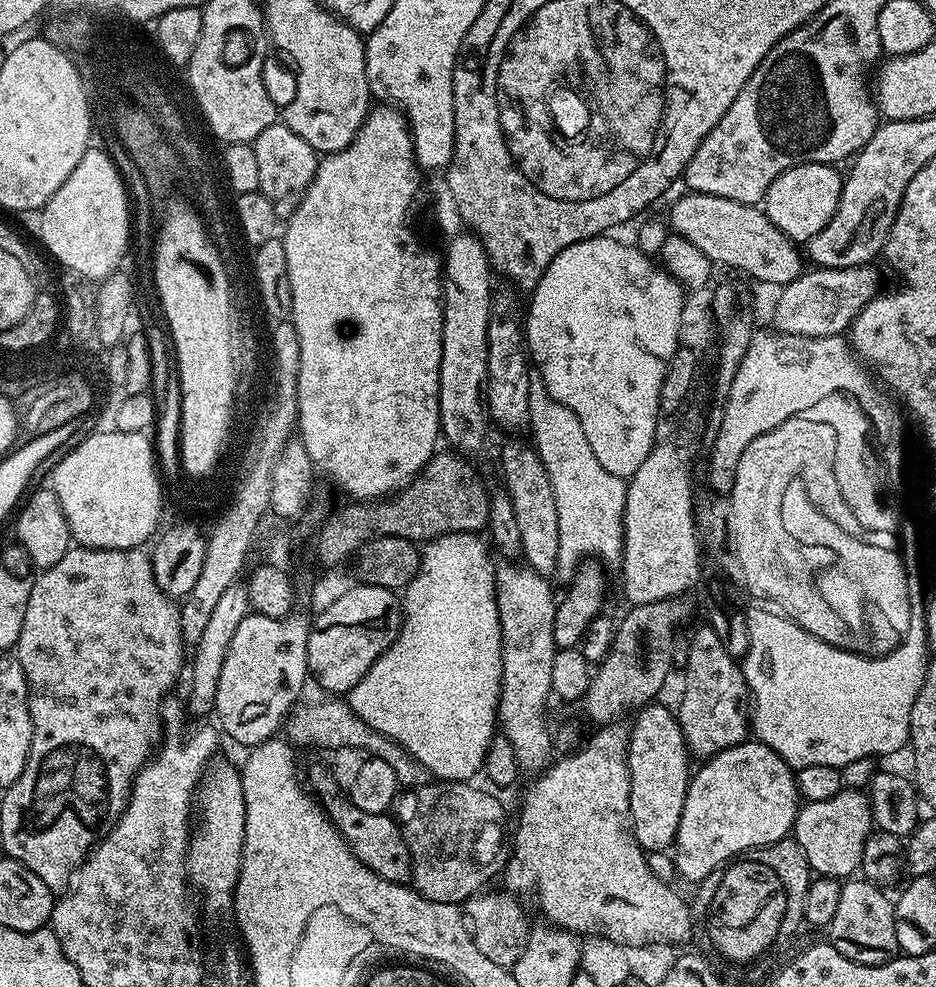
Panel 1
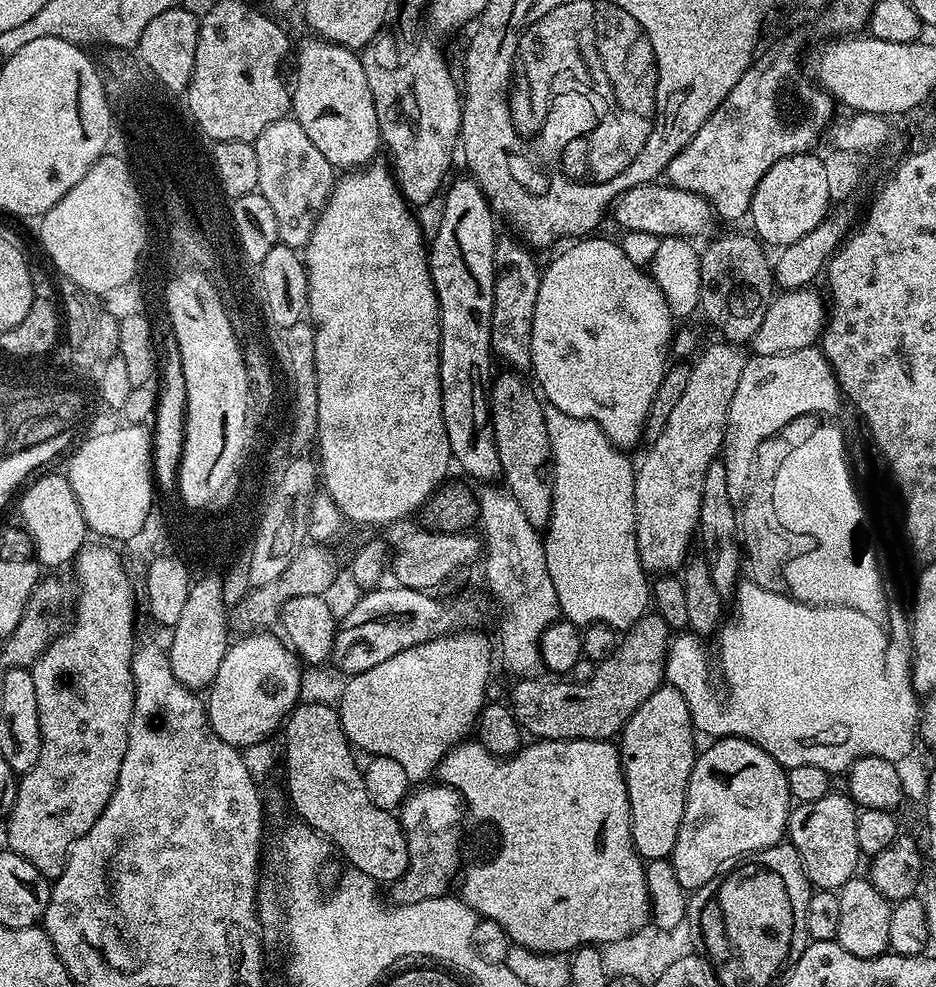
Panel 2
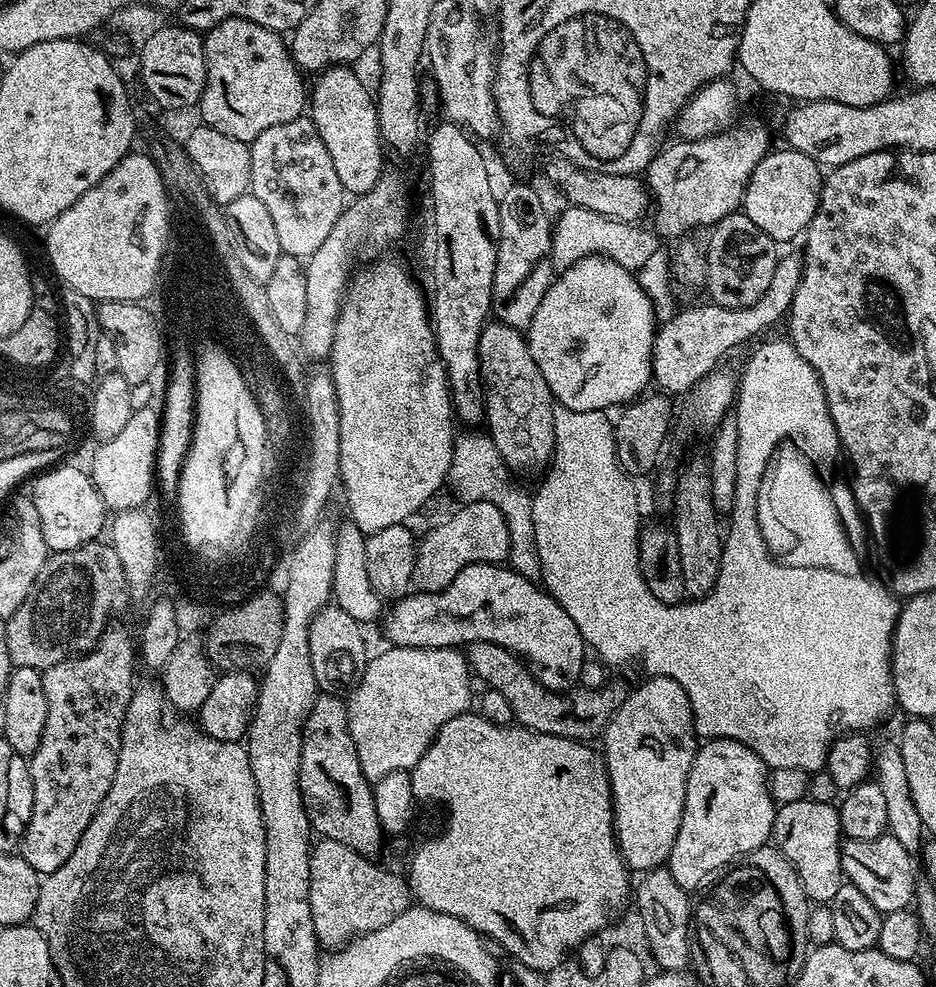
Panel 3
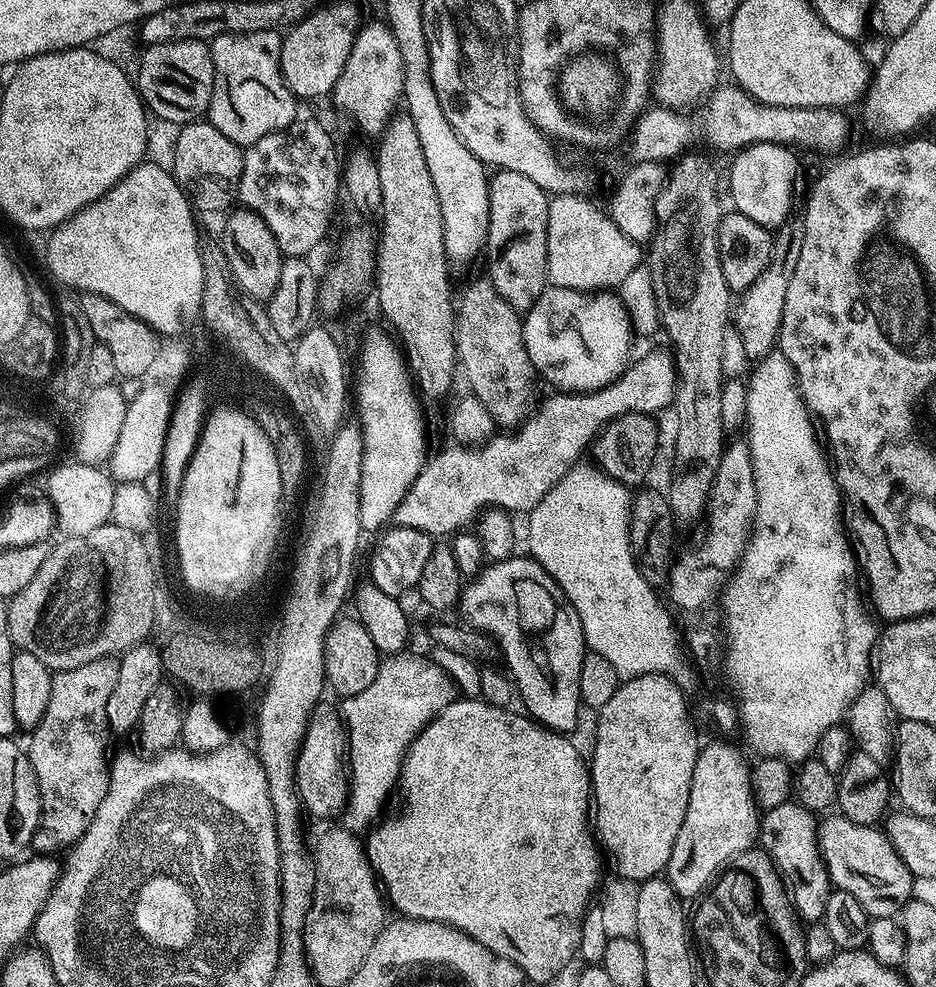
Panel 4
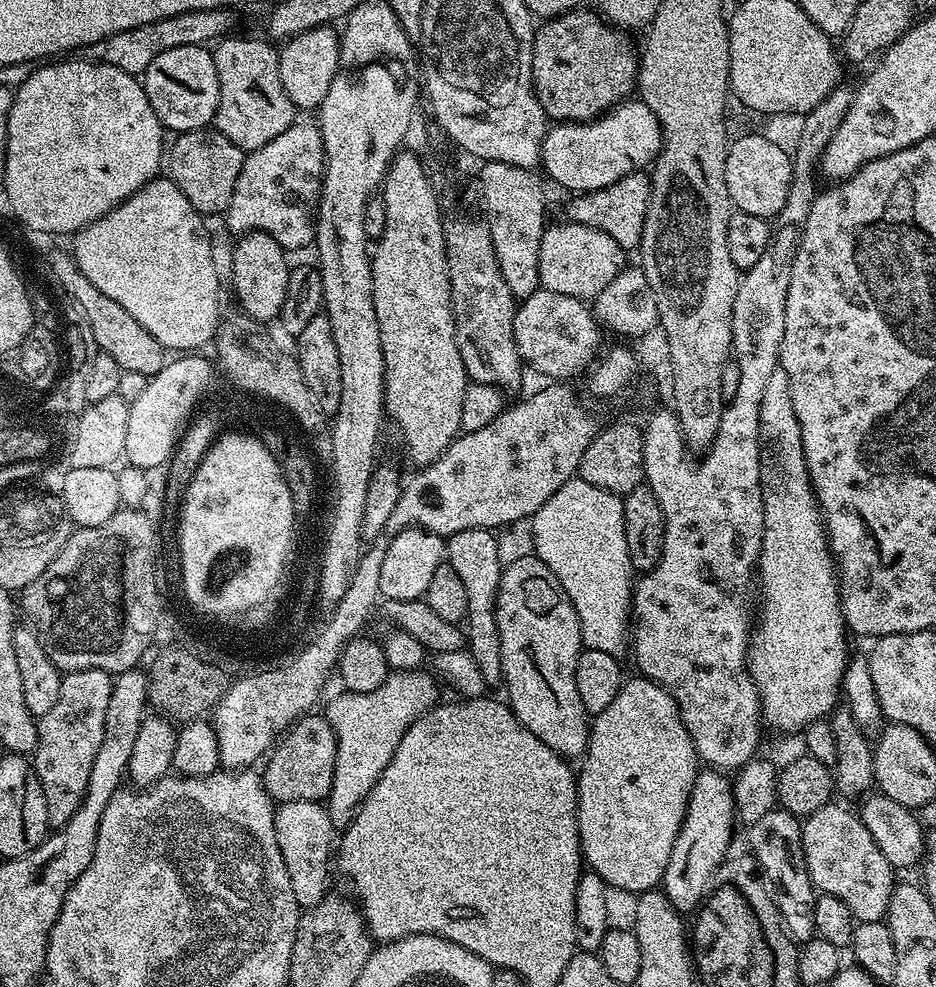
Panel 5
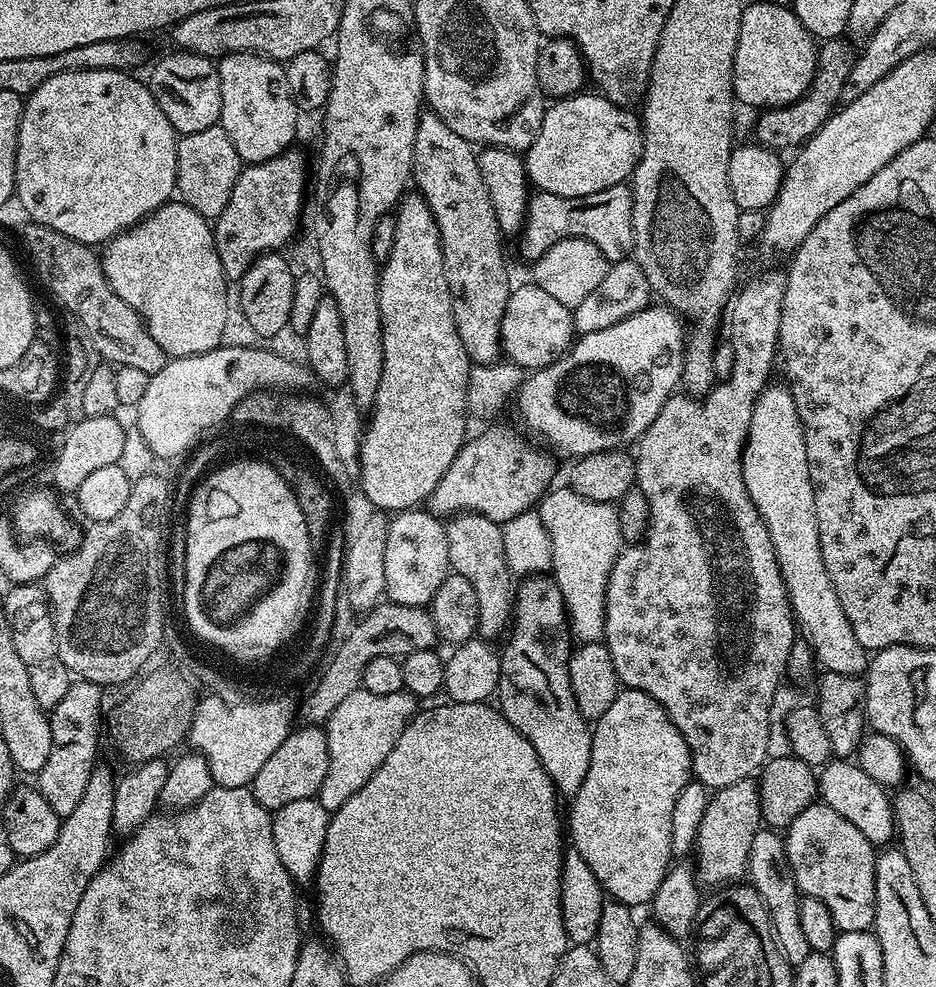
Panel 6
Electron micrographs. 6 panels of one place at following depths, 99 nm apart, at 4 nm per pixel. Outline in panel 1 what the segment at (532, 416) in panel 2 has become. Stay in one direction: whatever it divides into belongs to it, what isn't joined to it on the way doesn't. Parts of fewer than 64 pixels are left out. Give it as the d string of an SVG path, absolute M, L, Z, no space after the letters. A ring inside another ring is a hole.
M512 438L508 445L500 452L500 468L504 471L503 487L508 489L508 497L514 506L514 519L518 522L518 535L522 538L520 547L523 559L527 567L533 568L539 576L551 577L557 571L558 562L558 513L557 503L554 502L554 491L550 484L550 478L543 462L540 461L539 454L531 443L523 444L520 438Z

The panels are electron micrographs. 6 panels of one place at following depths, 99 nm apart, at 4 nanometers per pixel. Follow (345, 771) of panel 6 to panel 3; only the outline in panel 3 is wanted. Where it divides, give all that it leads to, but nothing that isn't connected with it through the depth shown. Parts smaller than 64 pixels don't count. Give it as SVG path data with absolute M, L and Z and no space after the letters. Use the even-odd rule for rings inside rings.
M385 647L381 656L373 655L355 688L347 697L348 725L358 750L362 774L370 782L385 778L391 771L409 771L415 768L422 754L431 746L438 730L450 718L469 711L473 677L463 651L450 648Z

